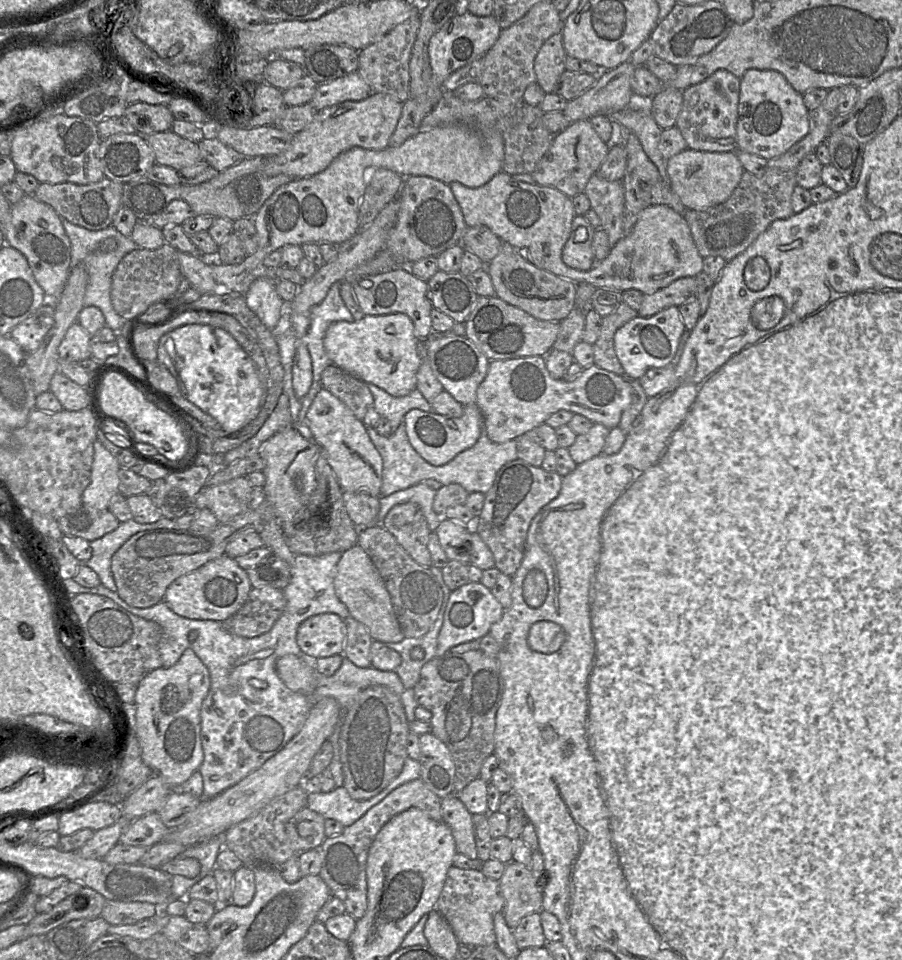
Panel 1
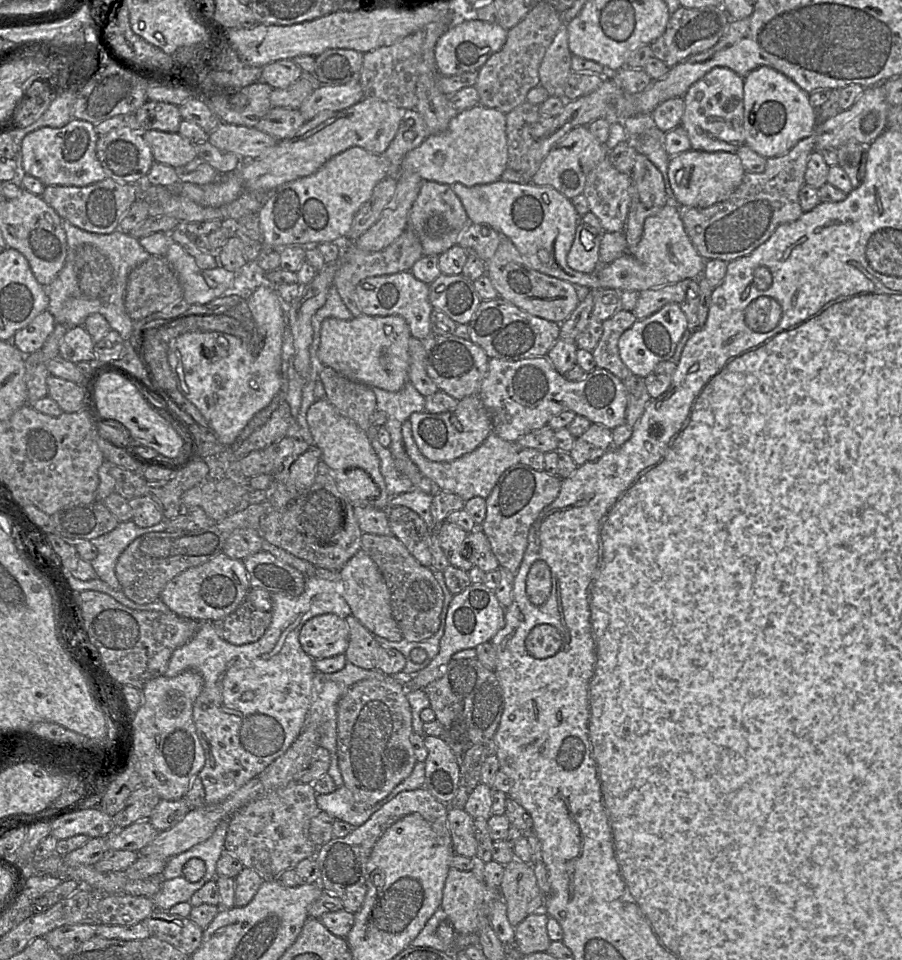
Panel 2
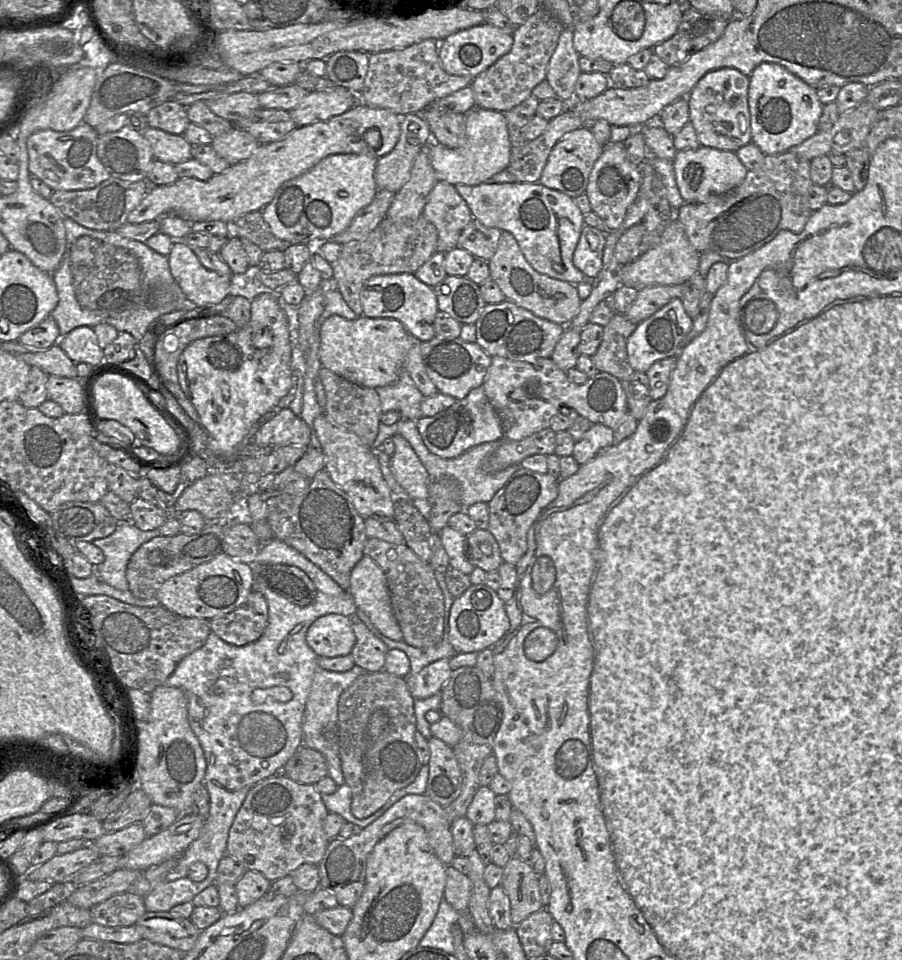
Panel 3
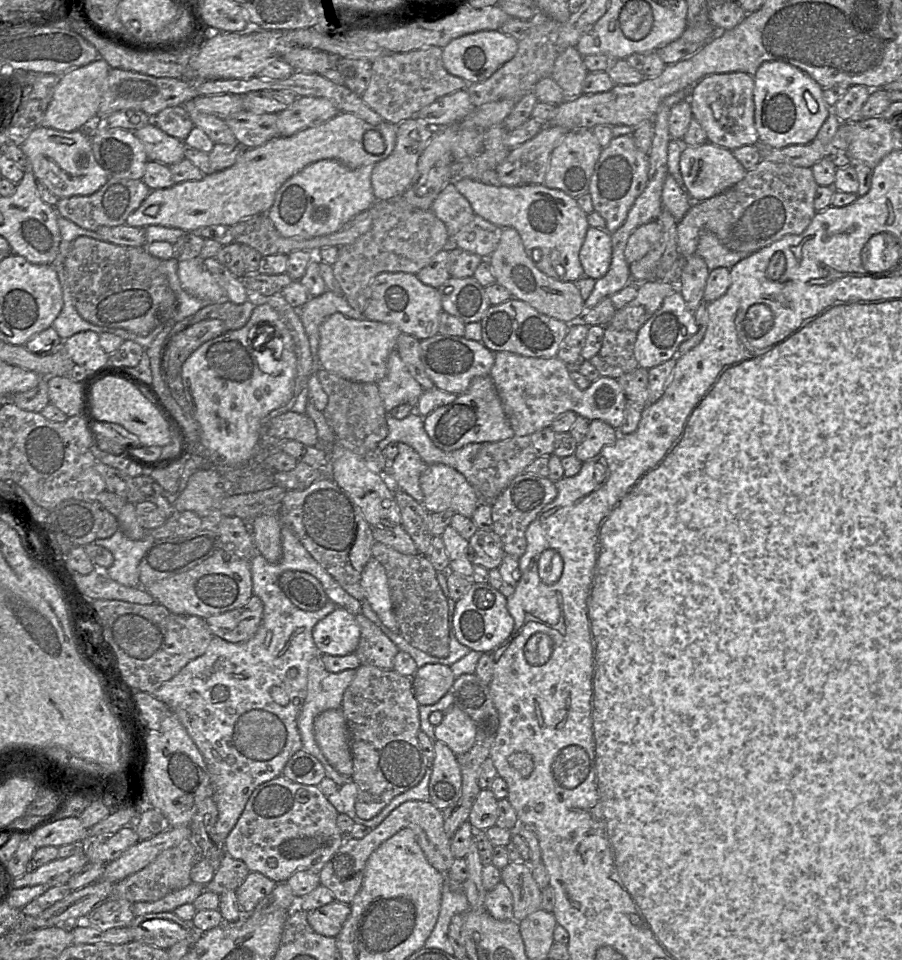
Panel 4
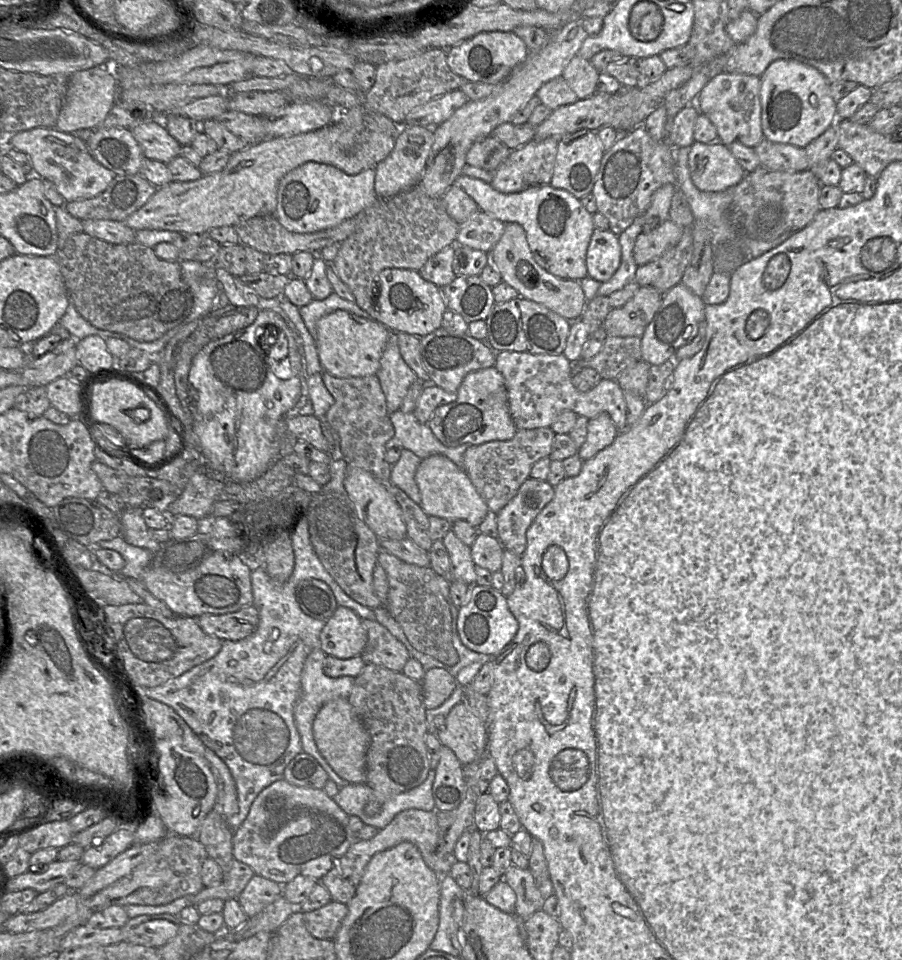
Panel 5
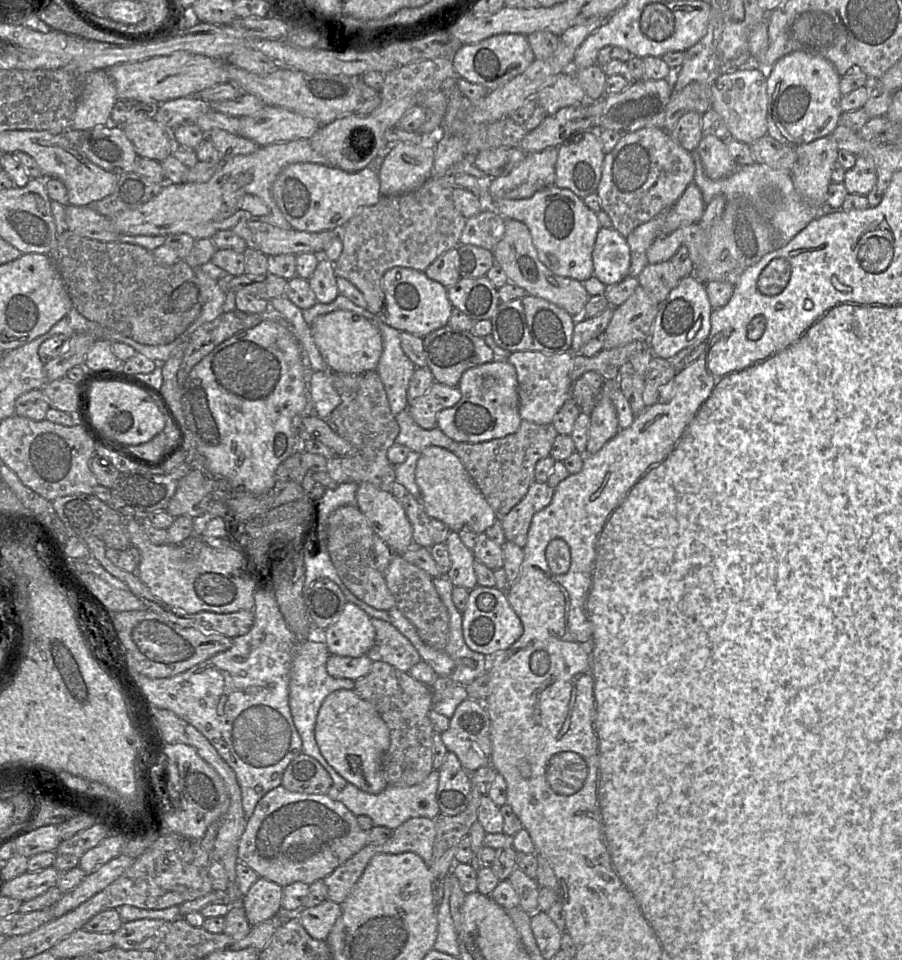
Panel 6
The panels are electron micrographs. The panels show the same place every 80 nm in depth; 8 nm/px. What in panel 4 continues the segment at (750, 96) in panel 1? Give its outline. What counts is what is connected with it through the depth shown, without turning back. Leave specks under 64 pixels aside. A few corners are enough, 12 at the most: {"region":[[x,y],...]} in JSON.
{"region":[[766,61],[754,75],[760,145],[812,142],[832,112],[806,72]]}

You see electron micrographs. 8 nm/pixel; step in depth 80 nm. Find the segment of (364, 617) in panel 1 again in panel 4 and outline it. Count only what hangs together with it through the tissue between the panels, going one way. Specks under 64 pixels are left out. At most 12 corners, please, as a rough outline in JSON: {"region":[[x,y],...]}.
{"region":[[373,557],[362,571],[365,601],[399,633],[386,571]]}

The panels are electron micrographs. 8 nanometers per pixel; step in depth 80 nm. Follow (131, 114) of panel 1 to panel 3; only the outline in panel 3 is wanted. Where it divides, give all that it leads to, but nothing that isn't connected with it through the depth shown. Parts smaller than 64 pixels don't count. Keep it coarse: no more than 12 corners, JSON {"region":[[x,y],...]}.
{"region":[[168,100],[152,108],[149,127],[183,135],[191,123],[187,107]]}

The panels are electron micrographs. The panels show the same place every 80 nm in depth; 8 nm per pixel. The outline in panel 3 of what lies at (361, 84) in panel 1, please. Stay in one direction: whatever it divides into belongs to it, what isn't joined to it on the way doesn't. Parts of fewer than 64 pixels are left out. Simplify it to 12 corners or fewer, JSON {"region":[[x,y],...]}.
{"region":[[308,92],[288,113],[301,127],[343,114],[357,95]]}

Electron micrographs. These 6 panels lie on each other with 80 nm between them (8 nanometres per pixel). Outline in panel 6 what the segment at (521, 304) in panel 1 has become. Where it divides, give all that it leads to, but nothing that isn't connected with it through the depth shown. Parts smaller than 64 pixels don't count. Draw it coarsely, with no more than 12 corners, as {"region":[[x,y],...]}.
{"region":[[506,219],[492,252],[508,282],[580,318],[591,296],[539,260],[524,223]]}

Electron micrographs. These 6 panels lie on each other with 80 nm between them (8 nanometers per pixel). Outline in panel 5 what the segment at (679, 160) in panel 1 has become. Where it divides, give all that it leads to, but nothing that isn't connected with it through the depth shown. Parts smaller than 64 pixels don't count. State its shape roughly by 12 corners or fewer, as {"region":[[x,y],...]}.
{"region":[[719,141],[694,142],[688,167],[703,192],[732,189],[746,174]]}

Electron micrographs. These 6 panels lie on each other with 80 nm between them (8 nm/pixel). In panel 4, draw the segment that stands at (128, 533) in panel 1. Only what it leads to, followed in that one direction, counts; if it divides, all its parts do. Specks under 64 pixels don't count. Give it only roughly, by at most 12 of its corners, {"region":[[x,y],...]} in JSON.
{"region":[[120,530],[95,540],[113,555],[110,579],[139,586],[139,563],[155,539]]}

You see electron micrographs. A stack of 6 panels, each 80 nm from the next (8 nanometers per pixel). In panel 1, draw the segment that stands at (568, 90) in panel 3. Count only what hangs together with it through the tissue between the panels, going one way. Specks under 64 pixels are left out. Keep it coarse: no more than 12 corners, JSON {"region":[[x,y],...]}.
{"region":[[562,33],[542,45],[534,61],[537,82],[556,91],[566,70]]}

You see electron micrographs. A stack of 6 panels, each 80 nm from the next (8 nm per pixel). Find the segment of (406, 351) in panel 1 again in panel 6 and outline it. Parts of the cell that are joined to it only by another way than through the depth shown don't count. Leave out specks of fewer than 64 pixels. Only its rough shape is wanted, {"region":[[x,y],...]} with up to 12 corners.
{"region":[[348,310],[310,329],[332,372],[376,371],[382,336]]}

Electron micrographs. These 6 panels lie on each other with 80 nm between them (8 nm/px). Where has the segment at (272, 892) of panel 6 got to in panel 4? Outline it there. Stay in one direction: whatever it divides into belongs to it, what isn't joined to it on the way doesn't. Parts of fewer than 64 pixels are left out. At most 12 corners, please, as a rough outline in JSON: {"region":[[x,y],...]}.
{"region":[[250,872],[235,890],[243,915],[274,889],[276,883]]}

